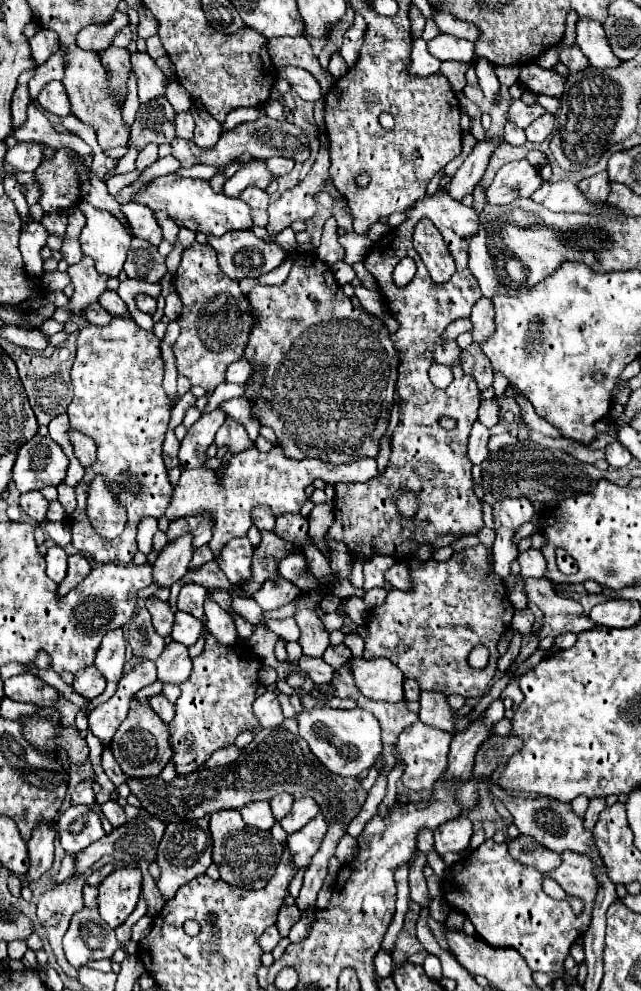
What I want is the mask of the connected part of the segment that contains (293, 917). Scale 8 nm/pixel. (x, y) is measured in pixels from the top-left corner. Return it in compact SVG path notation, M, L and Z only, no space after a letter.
M282 905L282 909L278 911L278 921L276 921L276 927L278 927L280 935L286 937L288 931L290 931L290 927L292 927L296 921L300 921L300 911L298 911L298 907L296 907L296 905Z

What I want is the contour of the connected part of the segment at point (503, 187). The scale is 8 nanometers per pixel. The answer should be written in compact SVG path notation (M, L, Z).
M528 159L506 163L494 177L486 191L486 201L490 205L506 205L514 197L532 195L544 183L540 171L528 163Z

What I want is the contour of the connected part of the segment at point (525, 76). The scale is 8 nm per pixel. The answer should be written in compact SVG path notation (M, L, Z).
M528 63L520 67L518 85L524 89L536 93L536 95L548 95L548 97L560 97L564 89L566 79L562 79L560 73L554 69L544 69L536 63Z

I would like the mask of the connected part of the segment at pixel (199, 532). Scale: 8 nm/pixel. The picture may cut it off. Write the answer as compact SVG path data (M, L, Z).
M200 513L194 517L184 517L184 519L176 519L170 521L168 527L168 541L172 541L174 537L180 537L180 533L194 533L194 547L202 547L204 543L210 541L212 537L212 529L214 529L214 517L210 513Z

